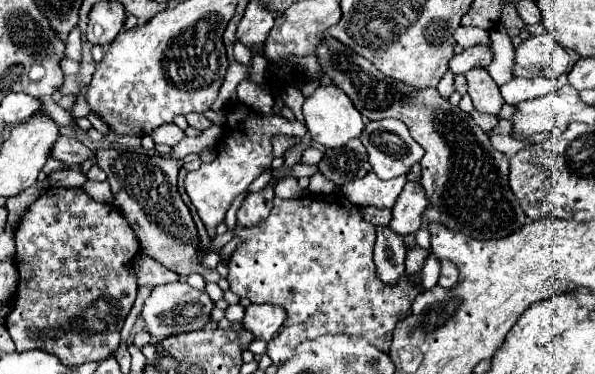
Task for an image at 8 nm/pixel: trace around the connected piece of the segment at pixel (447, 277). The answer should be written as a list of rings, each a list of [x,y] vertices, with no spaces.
[[[442,261],[442,271],[440,271],[440,279],[438,285],[440,287],[454,287],[458,281],[458,269],[452,261]]]

